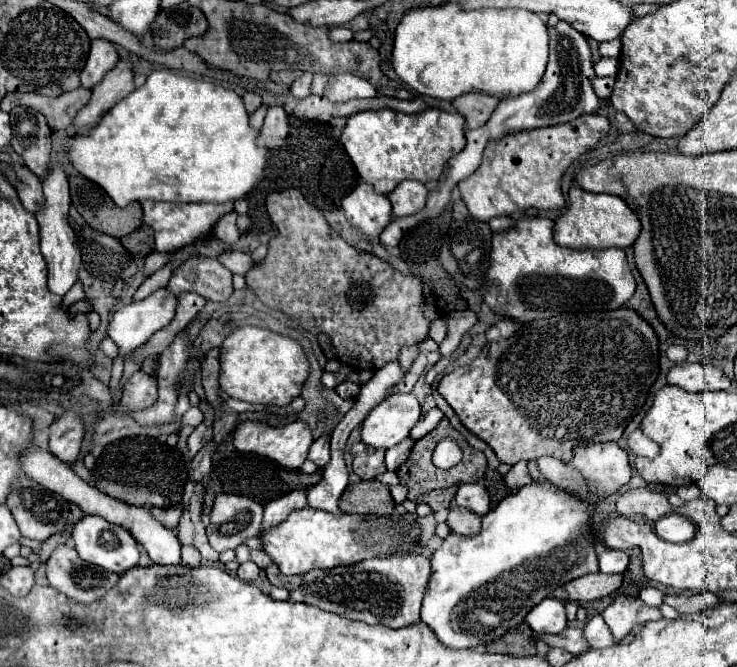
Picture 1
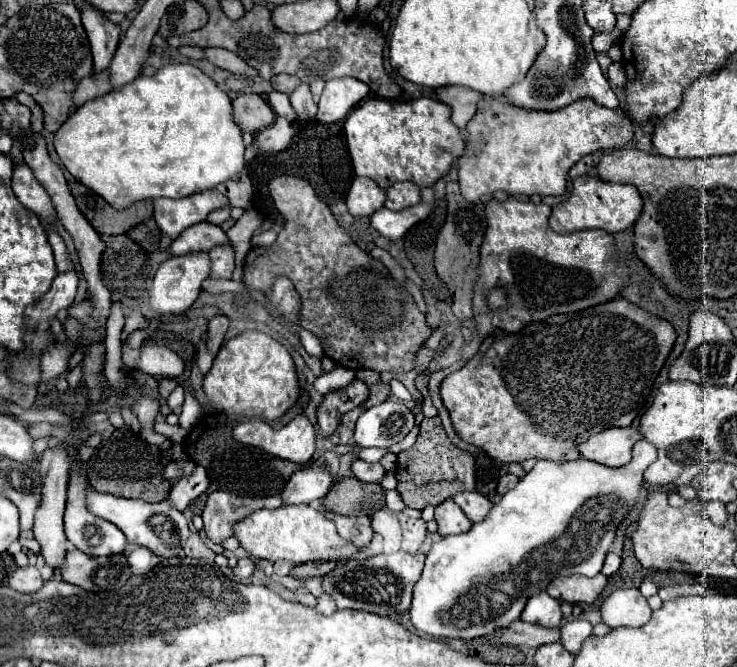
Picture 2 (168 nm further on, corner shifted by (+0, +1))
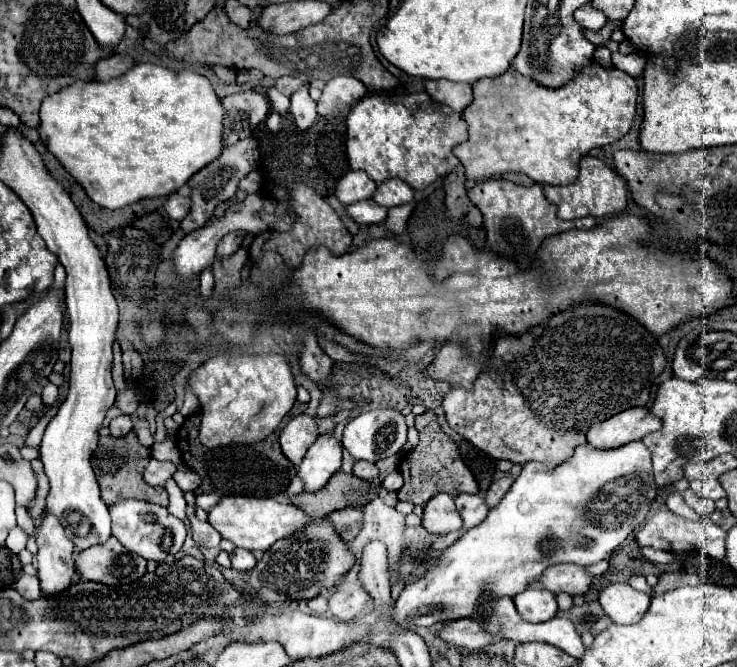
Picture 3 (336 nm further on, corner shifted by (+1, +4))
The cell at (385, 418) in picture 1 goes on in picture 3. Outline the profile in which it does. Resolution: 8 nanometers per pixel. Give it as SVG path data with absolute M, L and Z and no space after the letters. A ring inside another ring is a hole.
M372 409L372 411L360 413L358 417L354 417L346 425L342 443L352 453L354 459L366 459L366 461L376 463L378 459L396 455L404 447L406 431L408 431L408 427L406 427L404 415L400 411L396 411L396 409Z

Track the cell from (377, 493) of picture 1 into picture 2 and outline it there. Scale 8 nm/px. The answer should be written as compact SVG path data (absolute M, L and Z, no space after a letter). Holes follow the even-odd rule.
M357 478L335 480L329 494L323 498L325 510L343 516L375 514L385 506L385 490L379 484L367 484Z

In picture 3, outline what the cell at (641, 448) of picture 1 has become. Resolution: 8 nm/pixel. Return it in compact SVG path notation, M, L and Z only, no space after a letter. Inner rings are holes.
M642 441L628 443L628 445L624 445L624 447L618 447L616 451L600 451L600 449L592 449L592 447L588 447L588 445L580 445L580 447L576 447L574 455L572 455L566 463L558 465L556 469L542 467L540 461L530 461L530 463L524 465L522 473L516 477L516 481L512 483L510 491L502 497L502 501L498 503L498 507L490 509L488 517L486 517L480 525L468 529L456 543L452 543L450 547L446 547L446 549L442 551L438 563L436 563L434 567L430 567L430 569L424 573L424 577L422 577L420 581L414 581L414 583L410 583L410 585L404 587L404 591L400 593L398 601L396 601L394 607L392 607L392 619L394 619L396 623L400 623L402 627L404 627L404 623L406 623L406 625L412 625L412 627L432 627L432 625L436 625L436 623L446 623L446 621L466 619L466 617L468 617L468 619L474 619L478 613L482 613L482 611L480 611L480 605L482 605L482 595L484 595L484 593L490 593L494 599L514 597L514 595L518 595L520 591L528 589L530 583L534 583L534 575L540 575L540 573L544 571L544 567L552 567L552 565L558 565L558 563L578 563L578 565L596 563L596 561L598 561L598 549L586 547L586 545L592 545L592 543L586 543L586 537L582 539L582 537L576 535L576 533L600 533L600 561L602 561L602 559L606 559L606 557L636 529L636 525L642 525L642 523L644 523L644 519L646 519L646 515L648 515L648 511L650 511L650 505L652 505L654 497L656 497L656 485L654 485L654 479L652 479L650 451L646 449L646 445L644 445Z

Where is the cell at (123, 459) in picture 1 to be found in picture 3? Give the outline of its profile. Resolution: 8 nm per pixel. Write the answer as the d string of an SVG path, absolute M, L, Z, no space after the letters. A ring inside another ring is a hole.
M130 431L126 437L100 437L98 441L98 449L94 451L92 457L92 467L96 473L96 479L100 483L100 493L106 505L112 505L120 499L142 499L142 501L150 501L150 503L158 503L158 505L166 505L168 503L168 493L164 487L150 487L148 483L144 483L142 479L142 471L150 461L150 449L142 447L136 439L136 435Z

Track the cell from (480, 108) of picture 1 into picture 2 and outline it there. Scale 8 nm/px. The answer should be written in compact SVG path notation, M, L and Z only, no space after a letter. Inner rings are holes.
M443 86L443 88L437 88L435 94L441 102L451 106L451 120L461 130L473 118L473 114L477 112L477 104L483 98L481 92L469 90L465 86Z

